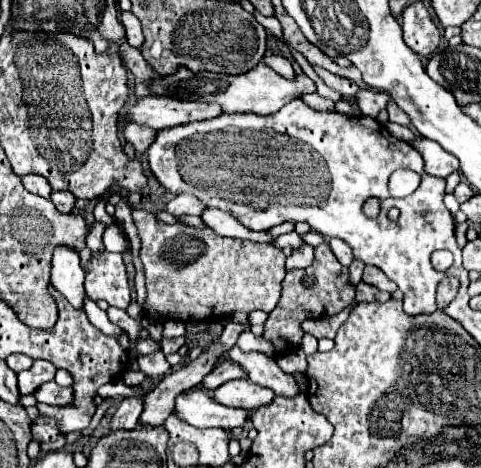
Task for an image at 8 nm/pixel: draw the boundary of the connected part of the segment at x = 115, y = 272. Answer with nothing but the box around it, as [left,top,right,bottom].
[84,251,130,309]

